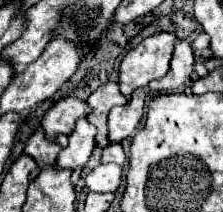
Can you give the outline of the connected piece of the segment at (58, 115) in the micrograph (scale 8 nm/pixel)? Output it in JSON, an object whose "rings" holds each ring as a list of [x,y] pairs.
{"rings":[[[65,98],[45,112],[41,124],[47,138],[57,140],[59,134],[69,136],[75,128],[77,118],[83,118],[83,116],[89,116],[89,106],[77,98]]]}

